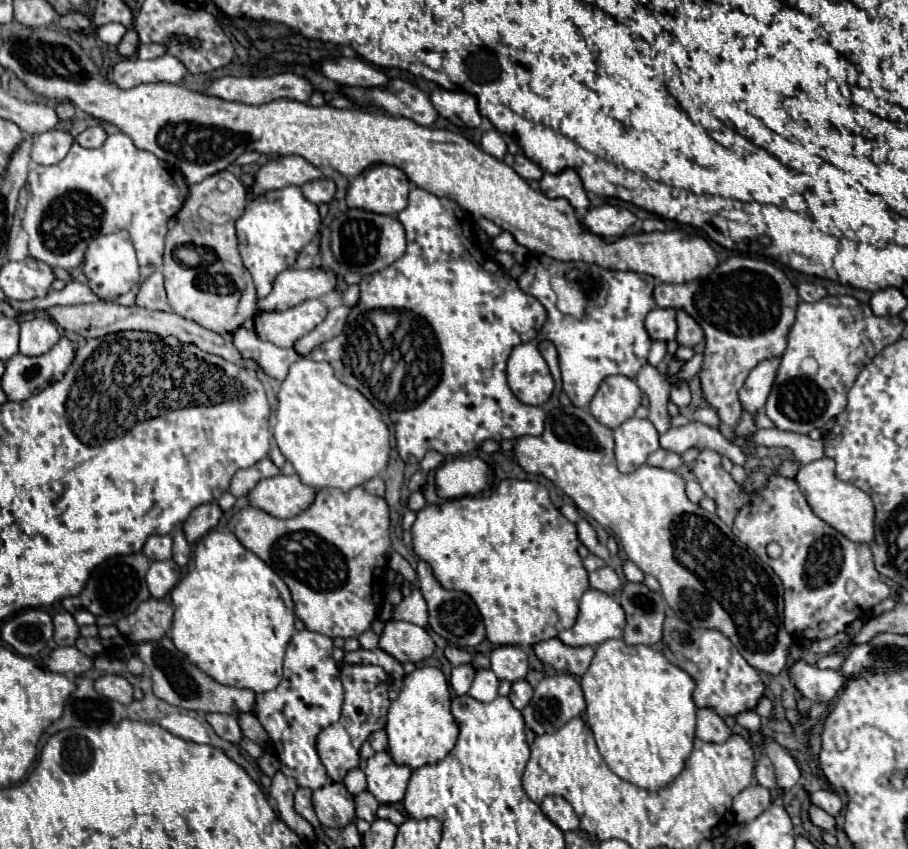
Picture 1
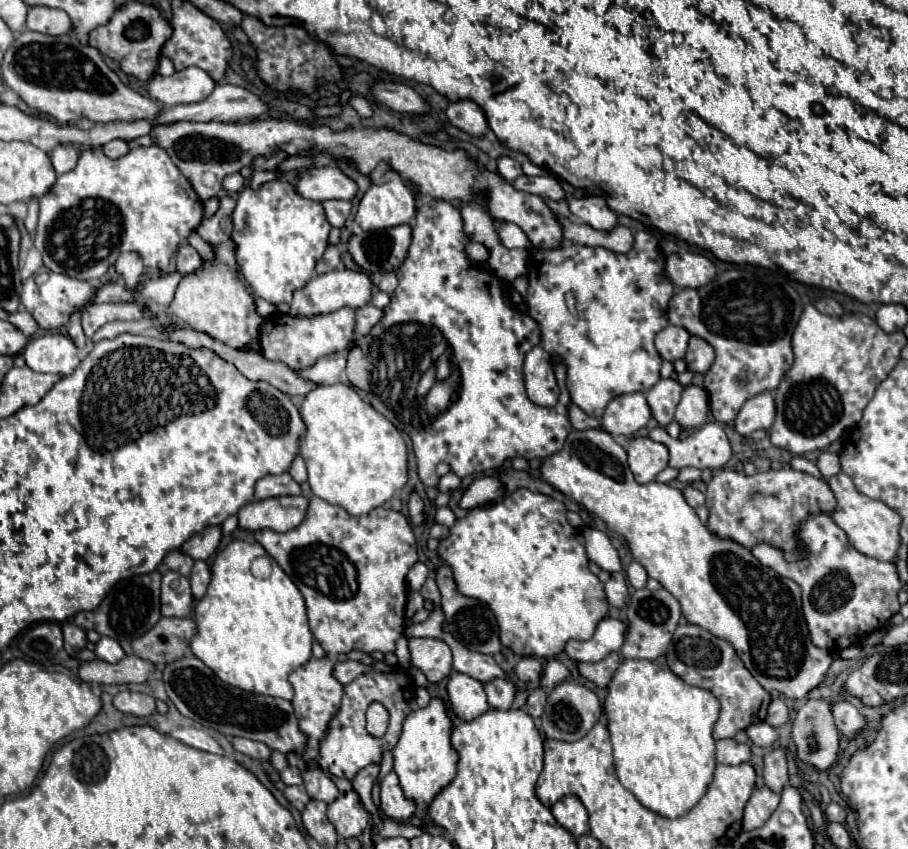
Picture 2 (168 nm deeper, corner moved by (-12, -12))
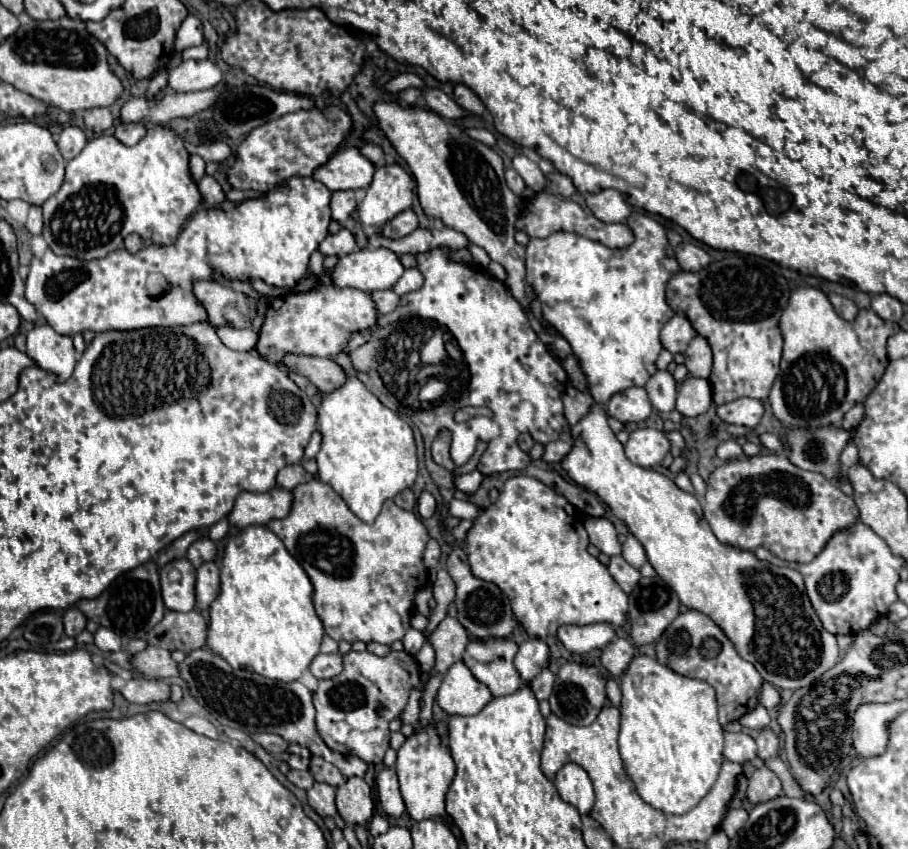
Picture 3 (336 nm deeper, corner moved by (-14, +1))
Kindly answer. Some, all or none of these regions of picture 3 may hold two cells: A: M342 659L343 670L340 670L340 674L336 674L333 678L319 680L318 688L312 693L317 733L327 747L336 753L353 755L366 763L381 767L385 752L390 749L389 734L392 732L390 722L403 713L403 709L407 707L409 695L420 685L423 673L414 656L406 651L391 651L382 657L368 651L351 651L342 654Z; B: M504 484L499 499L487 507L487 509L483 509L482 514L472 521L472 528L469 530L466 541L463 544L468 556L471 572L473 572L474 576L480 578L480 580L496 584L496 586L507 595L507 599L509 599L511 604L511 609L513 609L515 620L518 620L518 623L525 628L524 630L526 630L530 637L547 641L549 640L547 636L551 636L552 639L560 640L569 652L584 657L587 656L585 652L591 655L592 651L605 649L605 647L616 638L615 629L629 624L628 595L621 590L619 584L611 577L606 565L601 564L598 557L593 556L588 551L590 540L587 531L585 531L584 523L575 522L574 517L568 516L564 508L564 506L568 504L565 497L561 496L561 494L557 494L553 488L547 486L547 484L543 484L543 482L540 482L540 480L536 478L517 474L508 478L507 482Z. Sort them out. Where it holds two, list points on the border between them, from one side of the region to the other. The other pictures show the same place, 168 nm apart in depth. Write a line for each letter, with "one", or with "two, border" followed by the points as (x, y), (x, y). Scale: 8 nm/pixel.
A: one
B: two, border (614, 629), (604, 622), (584, 625), (563, 624), (556, 630), (555, 638)

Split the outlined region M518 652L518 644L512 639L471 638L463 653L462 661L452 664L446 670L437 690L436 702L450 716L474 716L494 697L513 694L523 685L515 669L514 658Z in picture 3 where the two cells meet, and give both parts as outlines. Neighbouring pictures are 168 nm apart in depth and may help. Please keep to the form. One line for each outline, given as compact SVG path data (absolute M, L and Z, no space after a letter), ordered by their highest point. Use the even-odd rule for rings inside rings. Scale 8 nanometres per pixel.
M471 638L462 662L479 682L487 686L493 697L508 696L524 683L514 666L517 652L518 644L510 638Z
M459 661L444 673L435 700L450 716L474 716L492 698L487 686L479 682L471 670Z

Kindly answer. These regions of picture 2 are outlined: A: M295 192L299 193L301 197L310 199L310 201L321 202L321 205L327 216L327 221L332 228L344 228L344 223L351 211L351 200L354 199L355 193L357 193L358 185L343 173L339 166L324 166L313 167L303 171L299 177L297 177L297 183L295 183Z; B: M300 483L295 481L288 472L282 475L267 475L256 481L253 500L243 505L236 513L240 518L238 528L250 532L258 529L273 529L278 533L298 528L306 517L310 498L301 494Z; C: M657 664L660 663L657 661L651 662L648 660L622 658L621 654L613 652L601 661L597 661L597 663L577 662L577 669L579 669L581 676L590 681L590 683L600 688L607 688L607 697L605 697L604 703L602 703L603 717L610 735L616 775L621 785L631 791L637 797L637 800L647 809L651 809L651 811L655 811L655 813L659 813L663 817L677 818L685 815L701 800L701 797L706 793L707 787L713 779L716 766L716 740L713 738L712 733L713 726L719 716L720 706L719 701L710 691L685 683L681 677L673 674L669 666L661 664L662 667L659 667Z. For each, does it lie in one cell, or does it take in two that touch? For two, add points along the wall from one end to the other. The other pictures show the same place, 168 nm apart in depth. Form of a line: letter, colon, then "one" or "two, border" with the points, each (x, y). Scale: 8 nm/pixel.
A: two, border (350, 201), (341, 198), (330, 198), (321, 202)
B: two, border (300, 494), (281, 494), (275, 497), (253, 500)
C: two, border (622, 658), (611, 675), (607, 687)

